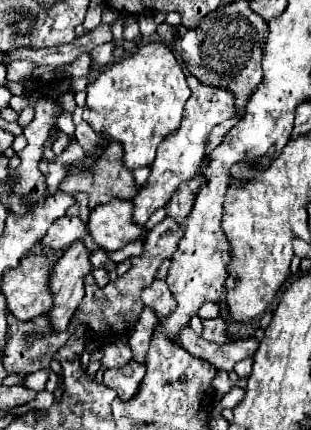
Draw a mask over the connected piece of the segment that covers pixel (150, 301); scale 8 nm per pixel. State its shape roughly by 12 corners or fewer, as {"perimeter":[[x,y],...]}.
{"perimeter":[[156,279],[142,291],[144,305],[164,319],[176,307],[168,285]]}

